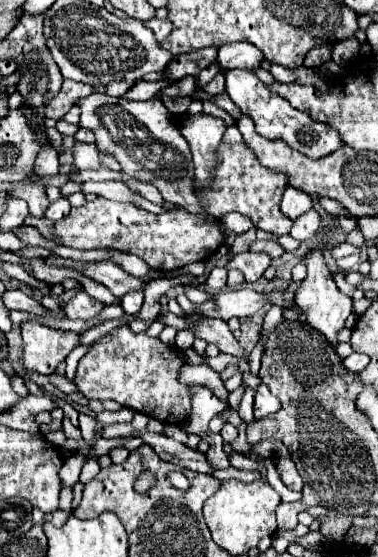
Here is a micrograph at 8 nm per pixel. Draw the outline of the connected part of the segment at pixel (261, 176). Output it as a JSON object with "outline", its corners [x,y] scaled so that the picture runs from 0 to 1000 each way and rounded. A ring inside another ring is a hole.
{"outline":[[[608,226],[598,233],[577,273],[582,273],[582,291],[571,302],[566,338],[545,341],[545,348],[519,345],[529,352],[534,370],[566,391],[587,391],[603,381],[635,381],[656,388],[672,399],[672,406],[688,413],[720,417],[730,424],[762,420],[772,409],[772,395],[741,381],[741,359],[757,341],[757,316],[693,302],[683,284],[672,284],[672,273],[640,251],[640,241],[630,237],[624,226]]]}

